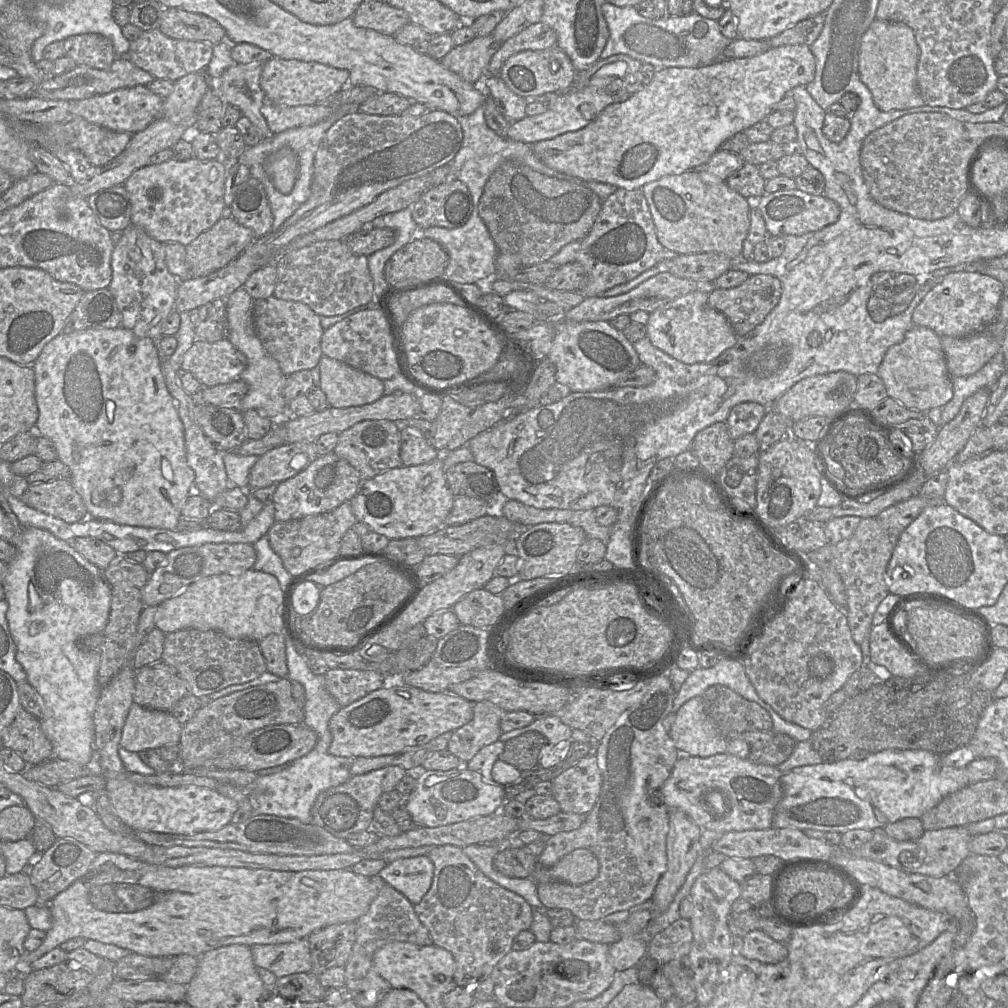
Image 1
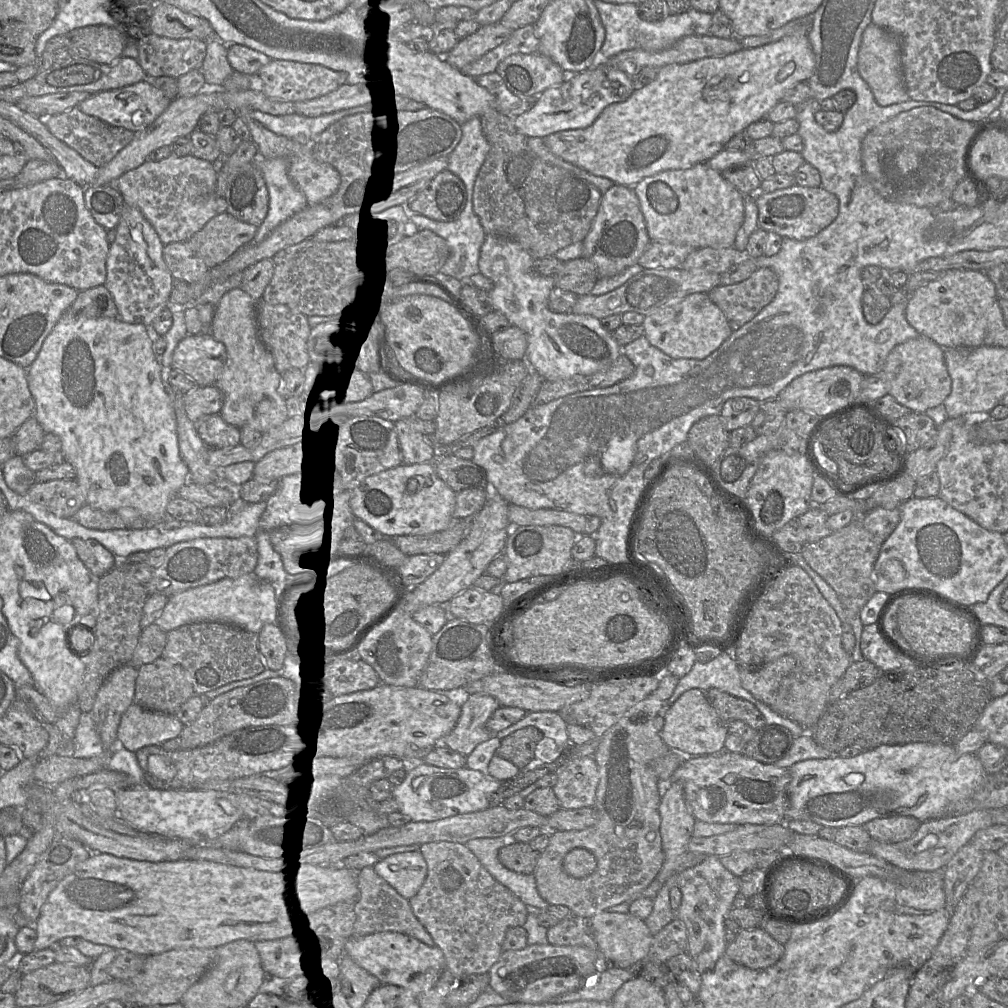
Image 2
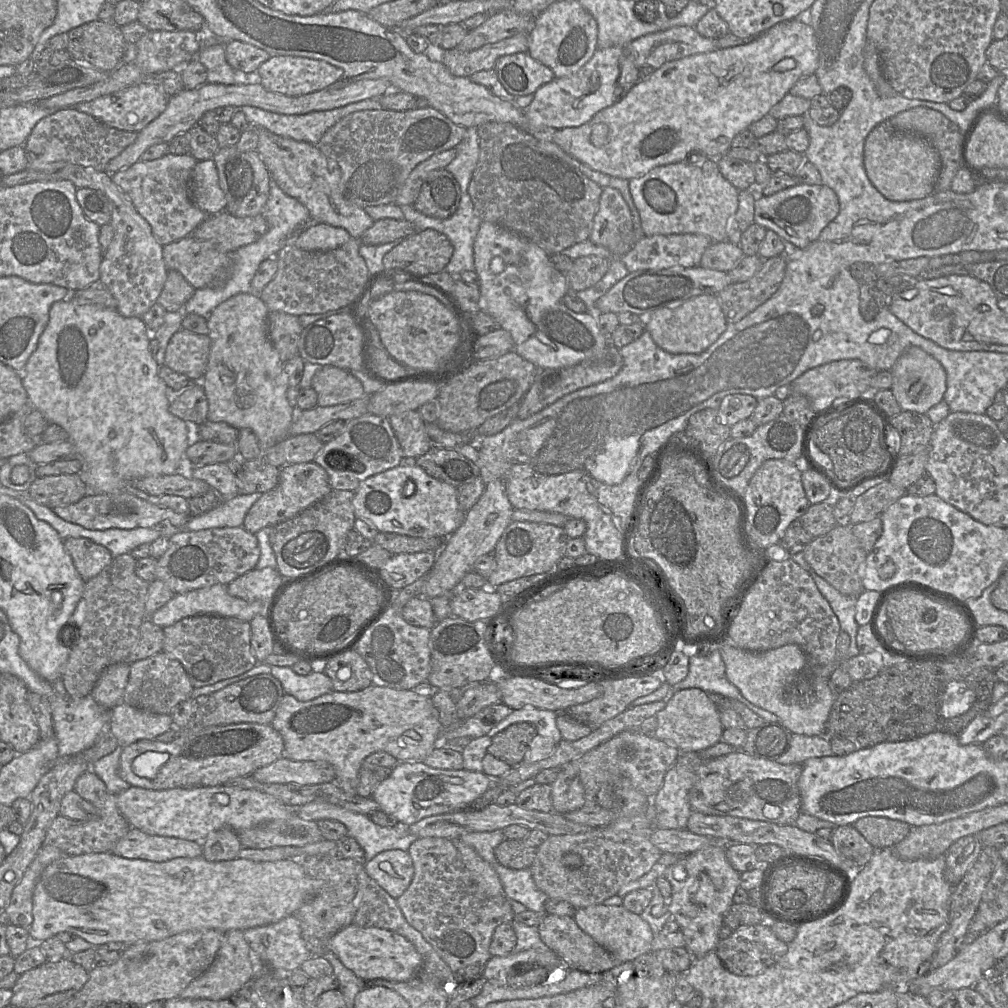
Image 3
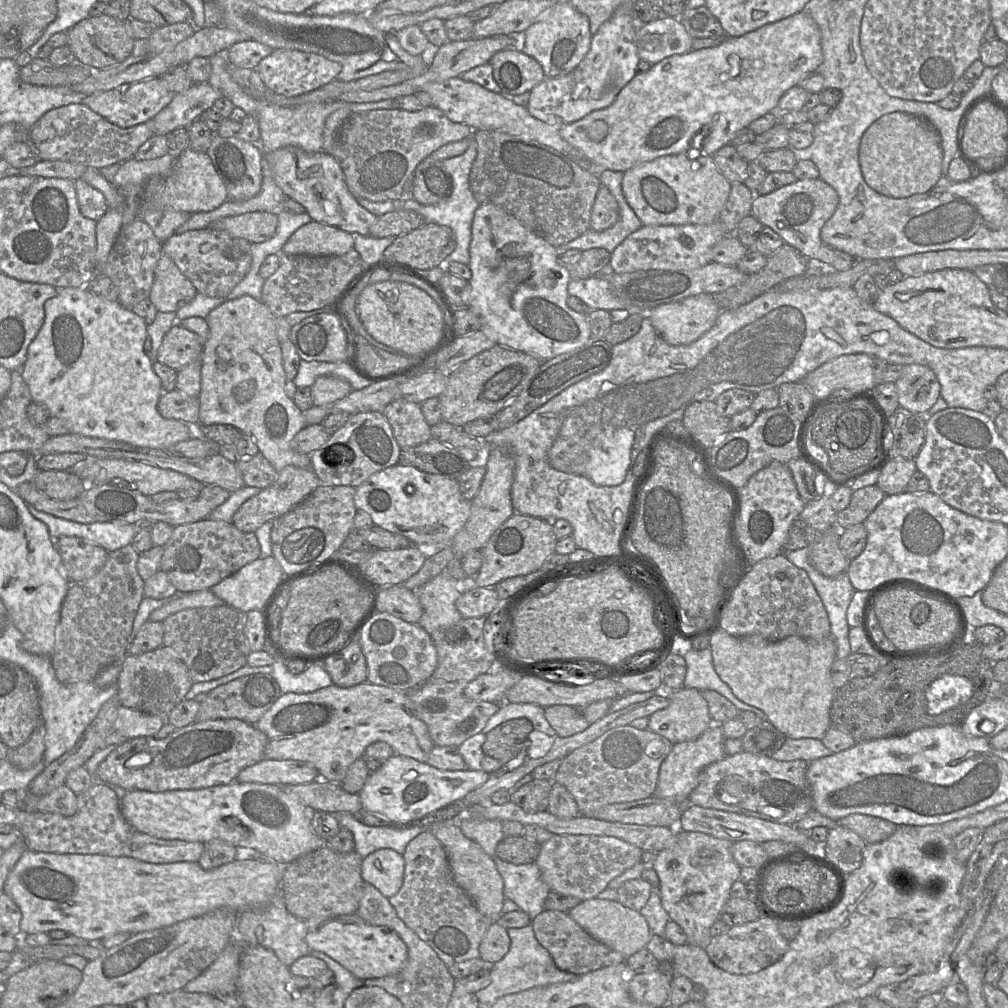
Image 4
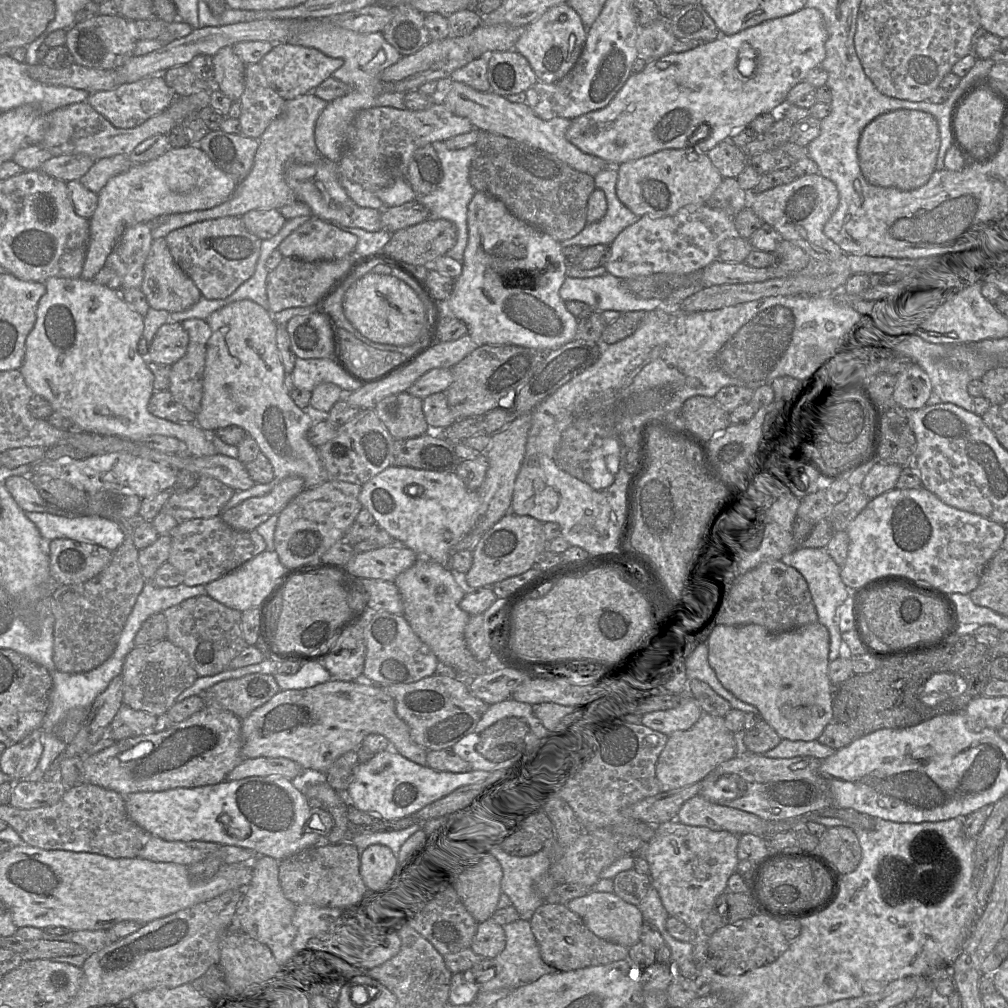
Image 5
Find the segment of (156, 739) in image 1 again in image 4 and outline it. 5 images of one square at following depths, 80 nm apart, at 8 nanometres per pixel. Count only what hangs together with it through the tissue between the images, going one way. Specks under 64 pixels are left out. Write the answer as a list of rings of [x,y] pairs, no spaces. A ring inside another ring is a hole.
[[[120,705],[113,730],[127,739],[154,736],[165,724],[166,719],[143,713]]]

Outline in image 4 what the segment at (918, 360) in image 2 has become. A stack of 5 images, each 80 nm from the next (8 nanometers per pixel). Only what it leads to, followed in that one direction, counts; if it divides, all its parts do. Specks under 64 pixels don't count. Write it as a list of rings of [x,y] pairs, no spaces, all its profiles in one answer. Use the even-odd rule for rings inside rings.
[[[919,364],[903,365],[895,386],[899,407],[911,413],[928,411],[940,397],[940,384],[935,373]]]

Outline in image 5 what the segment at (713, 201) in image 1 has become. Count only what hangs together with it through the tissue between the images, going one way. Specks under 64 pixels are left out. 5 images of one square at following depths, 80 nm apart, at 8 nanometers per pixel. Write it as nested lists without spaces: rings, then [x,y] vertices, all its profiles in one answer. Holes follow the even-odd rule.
[[[689,148],[664,149],[637,160],[624,162],[616,168],[618,171],[616,194],[619,200],[639,218],[646,215],[653,218],[672,216],[689,204],[707,204],[723,180],[707,154],[697,154]]]

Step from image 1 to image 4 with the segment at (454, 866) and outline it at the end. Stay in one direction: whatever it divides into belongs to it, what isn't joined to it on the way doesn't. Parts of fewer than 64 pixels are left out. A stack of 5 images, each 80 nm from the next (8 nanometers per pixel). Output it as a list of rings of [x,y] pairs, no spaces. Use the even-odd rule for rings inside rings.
[[[426,830],[408,843],[405,852],[402,855],[405,862],[403,885],[395,895],[388,898],[391,905],[395,908],[399,918],[437,953],[447,967],[466,960],[479,958],[480,943],[493,922],[479,912],[473,900],[454,881],[447,854],[442,843],[429,830]]]

